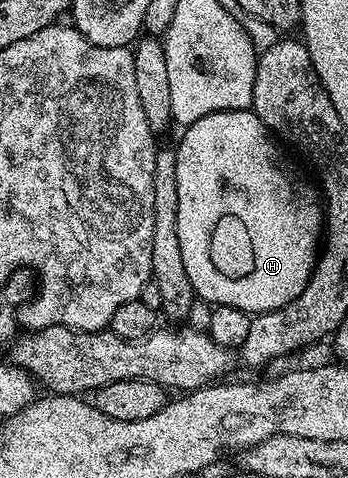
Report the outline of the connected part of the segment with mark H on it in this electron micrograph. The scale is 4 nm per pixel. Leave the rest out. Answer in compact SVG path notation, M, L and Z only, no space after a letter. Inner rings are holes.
M252 110L216 111L188 124L184 131L181 144L175 147L179 177L179 249L183 252L187 277L191 277L194 296L210 305L247 311L250 316L262 315L295 301L311 277L323 239L323 203L314 184L289 172L277 152L274 136Z

